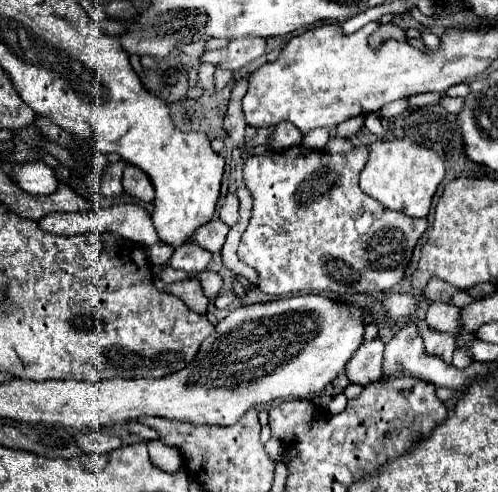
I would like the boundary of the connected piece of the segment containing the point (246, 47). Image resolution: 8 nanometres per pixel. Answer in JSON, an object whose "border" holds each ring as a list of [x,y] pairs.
{"border":[[[245,36],[245,38],[235,38],[231,40],[225,48],[221,50],[211,50],[201,56],[201,62],[211,62],[219,68],[225,70],[239,70],[265,54],[267,48],[267,38],[259,36]]]}

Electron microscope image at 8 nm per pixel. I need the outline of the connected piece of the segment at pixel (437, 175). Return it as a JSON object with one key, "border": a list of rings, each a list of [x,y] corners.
{"border":[[[379,140],[371,144],[369,164],[361,172],[361,190],[379,200],[389,210],[401,210],[413,218],[425,218],[431,210],[431,200],[437,186],[445,178],[443,160],[429,148],[411,140]]]}

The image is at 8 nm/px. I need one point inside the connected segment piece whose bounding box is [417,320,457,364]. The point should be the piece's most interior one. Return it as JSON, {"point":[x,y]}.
{"point":[436,343]}

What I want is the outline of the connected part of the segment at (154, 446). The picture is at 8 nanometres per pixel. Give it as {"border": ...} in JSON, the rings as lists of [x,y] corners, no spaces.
{"border":[[[153,440],[153,442],[147,442],[149,444],[149,454],[151,454],[151,460],[153,464],[157,464],[161,470],[165,472],[179,472],[181,468],[181,456],[177,452],[177,448],[171,448],[159,440]]]}

